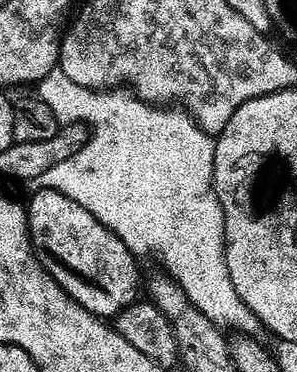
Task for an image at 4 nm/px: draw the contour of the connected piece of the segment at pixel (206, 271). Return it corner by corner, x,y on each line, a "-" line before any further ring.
47,73
47,77
35,84
35,94
55,113
58,124
83,123
91,128
91,134
85,144
73,152
77,159
69,157
67,161
59,161
59,165
51,165
51,169
39,173
41,179
37,178
37,183
28,180
28,190
42,191
46,187
71,197
71,201
79,201
87,213
114,231
130,251
141,257
154,255
165,266
162,267
164,274
177,282
179,289
187,293
191,305
212,323
233,333
256,336
262,330
261,323
255,313
247,309
239,293
235,293
231,273
227,273
225,214
213,191
214,136
204,131
180,106
146,103
129,89
77,85
67,73

